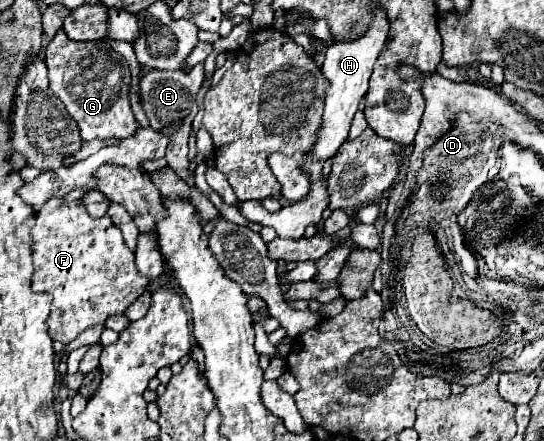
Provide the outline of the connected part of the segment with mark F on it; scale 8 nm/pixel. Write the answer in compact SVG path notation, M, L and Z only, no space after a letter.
M63 200L47 202L35 216L35 226L31 230L33 238L33 292L47 292L53 296L51 314L47 320L51 340L59 340L61 344L69 344L81 332L93 326L105 326L107 318L115 314L125 314L125 310L143 294L147 286L147 278L137 274L133 252L125 246L121 230L109 218L89 218L85 208L79 202L63 206Z

